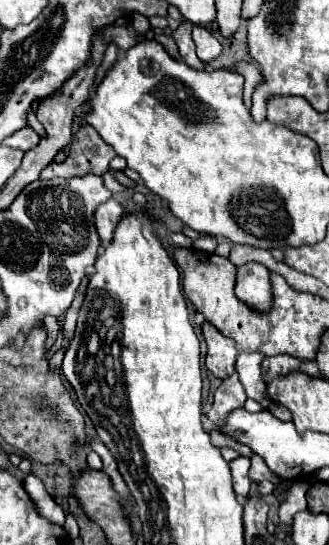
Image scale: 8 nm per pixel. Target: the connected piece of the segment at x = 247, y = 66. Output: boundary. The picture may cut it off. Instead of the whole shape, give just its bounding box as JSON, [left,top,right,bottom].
[233,61,261,110]

